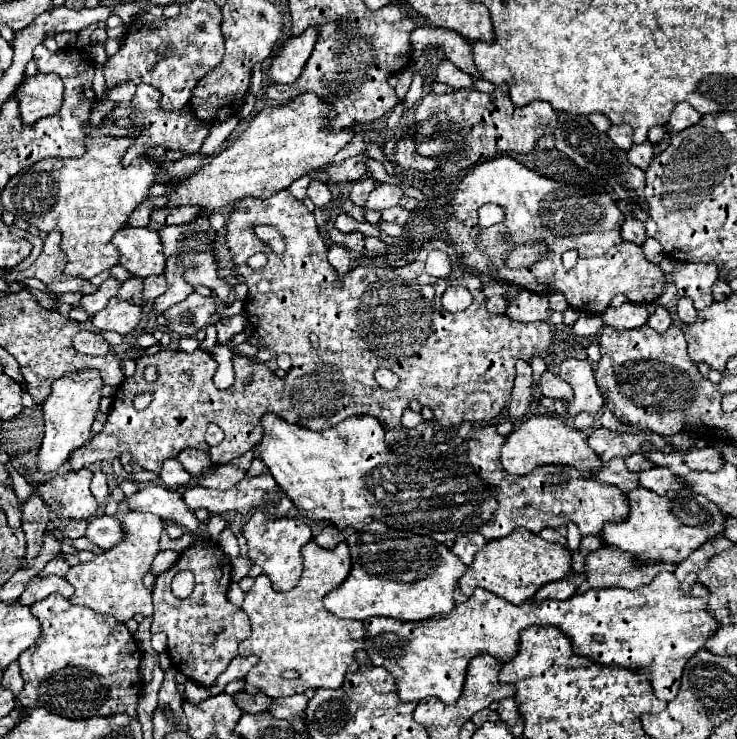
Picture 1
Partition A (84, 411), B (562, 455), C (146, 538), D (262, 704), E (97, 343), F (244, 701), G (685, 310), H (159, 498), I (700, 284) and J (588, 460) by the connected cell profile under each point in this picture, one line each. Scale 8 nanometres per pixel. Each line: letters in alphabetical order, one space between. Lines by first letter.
A
B J
C
D F
E
G
H
I

